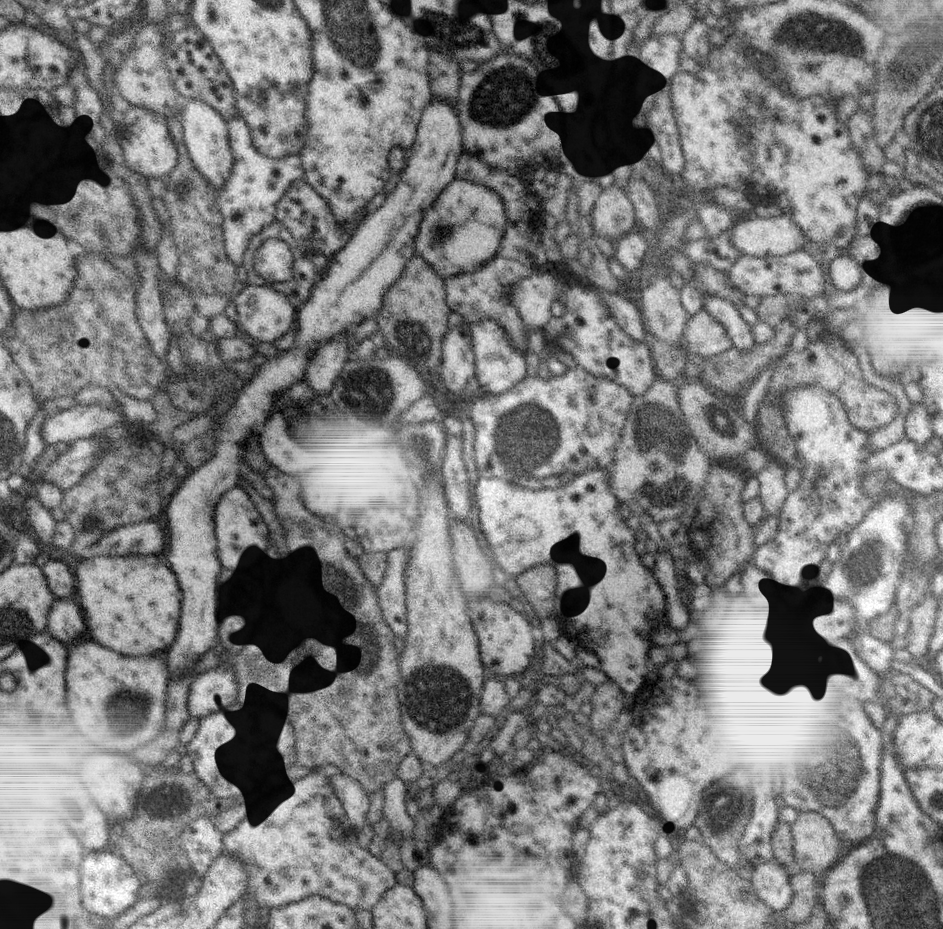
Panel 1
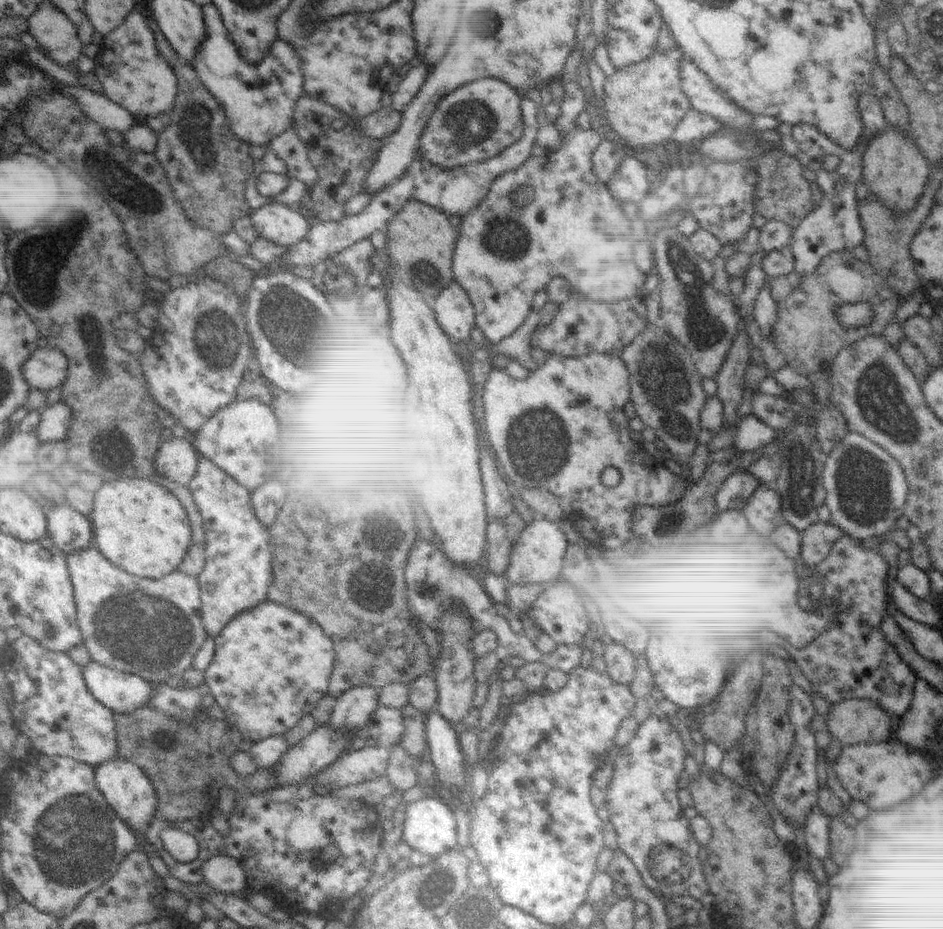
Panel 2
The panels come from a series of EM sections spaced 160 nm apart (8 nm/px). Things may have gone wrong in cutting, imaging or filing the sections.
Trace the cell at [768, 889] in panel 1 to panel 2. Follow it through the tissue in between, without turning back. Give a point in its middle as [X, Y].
[817, 826]

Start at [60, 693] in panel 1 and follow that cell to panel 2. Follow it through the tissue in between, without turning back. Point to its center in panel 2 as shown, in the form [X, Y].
[2, 583]

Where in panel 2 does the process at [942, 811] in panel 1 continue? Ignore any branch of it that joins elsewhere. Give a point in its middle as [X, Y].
[928, 642]

